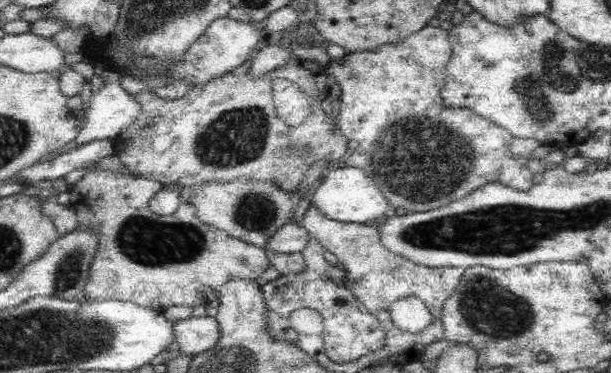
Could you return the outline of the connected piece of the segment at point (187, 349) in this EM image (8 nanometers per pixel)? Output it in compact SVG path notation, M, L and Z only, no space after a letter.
M193 317L174 323L173 333L178 343L178 357L191 357L208 350L219 338L219 326L215 317Z

